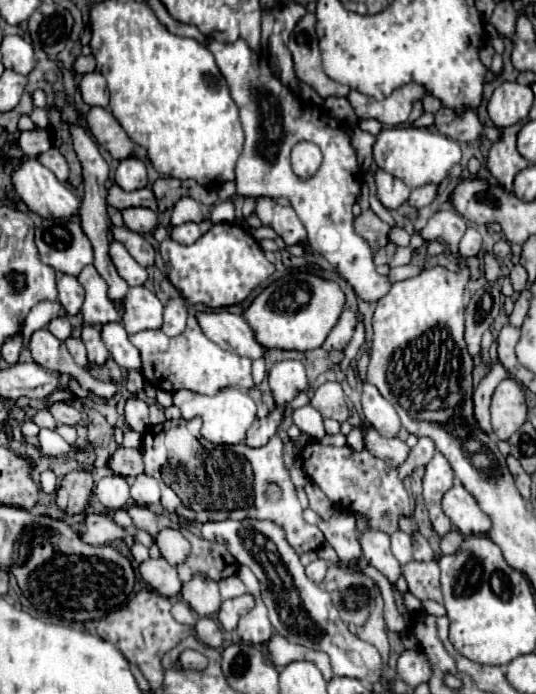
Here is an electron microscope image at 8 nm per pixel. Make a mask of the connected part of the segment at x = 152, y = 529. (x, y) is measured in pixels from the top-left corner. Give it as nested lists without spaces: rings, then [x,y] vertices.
[[[131,506],[131,508],[127,508],[127,512],[129,512],[129,516],[133,518],[135,526],[141,528],[141,530],[145,530],[145,532],[149,532],[153,538],[157,538],[157,534],[159,534],[161,530],[169,528],[169,518],[163,516],[163,514],[157,516],[157,514],[153,514],[149,508]]]

